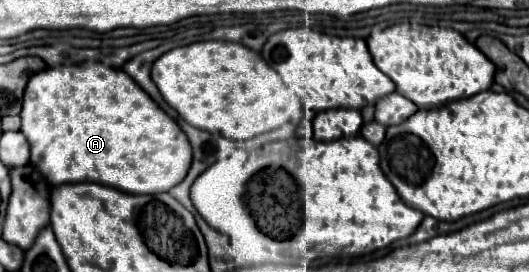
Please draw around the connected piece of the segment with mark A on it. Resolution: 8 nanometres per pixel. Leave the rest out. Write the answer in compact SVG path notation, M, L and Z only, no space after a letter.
M100 62L36 72L24 90L20 118L20 130L30 142L30 162L52 186L98 182L128 194L156 194L180 184L192 166L192 148L180 126L124 70Z

